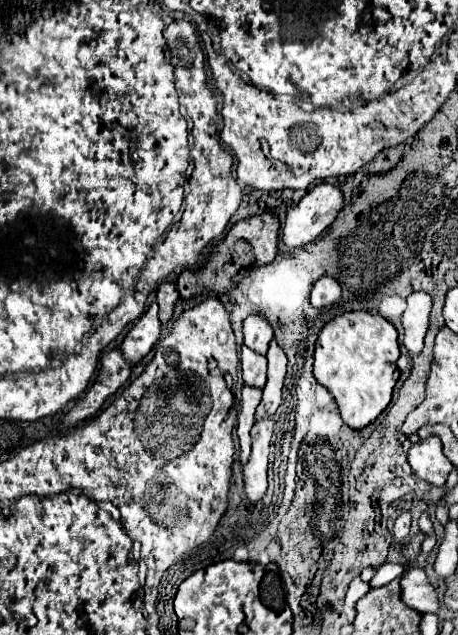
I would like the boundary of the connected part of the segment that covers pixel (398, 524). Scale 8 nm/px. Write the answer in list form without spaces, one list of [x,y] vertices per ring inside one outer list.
[[[403,511],[403,513],[395,519],[393,537],[395,537],[397,541],[403,541],[403,539],[409,535],[409,529],[411,529],[411,511]]]

